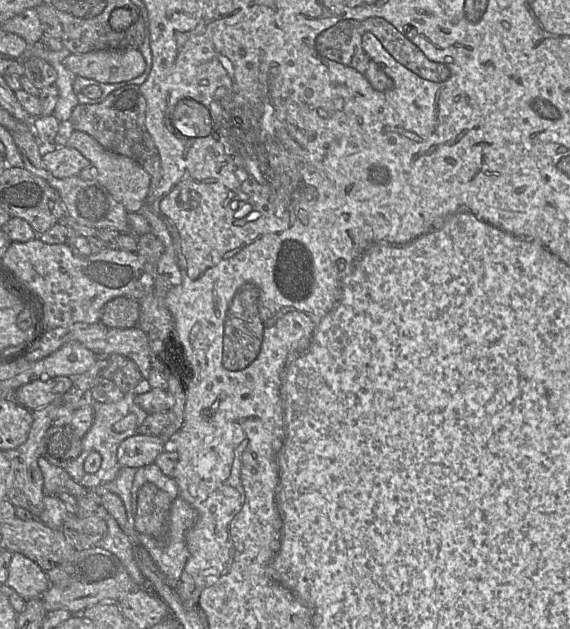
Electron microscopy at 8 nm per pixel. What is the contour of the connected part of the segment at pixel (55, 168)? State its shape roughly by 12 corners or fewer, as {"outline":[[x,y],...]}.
{"outline":[[70,146],[43,151],[59,179],[77,176],[90,161]]}

